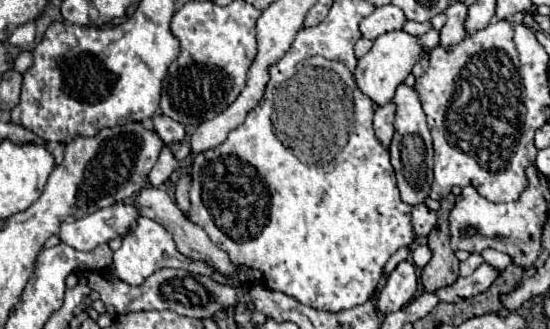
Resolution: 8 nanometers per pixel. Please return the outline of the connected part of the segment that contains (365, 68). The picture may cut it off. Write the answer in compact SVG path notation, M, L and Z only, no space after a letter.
M430 29L430 33L422 35L422 37L412 37L404 31L390 31L384 33L382 37L374 39L374 45L370 49L370 53L366 53L364 57L358 59L356 69L354 69L354 81L358 85L358 89L374 103L374 105L386 105L388 101L392 101L396 87L408 77L408 73L412 71L414 63L422 57L422 47L426 49L434 49L440 43L440 33Z

